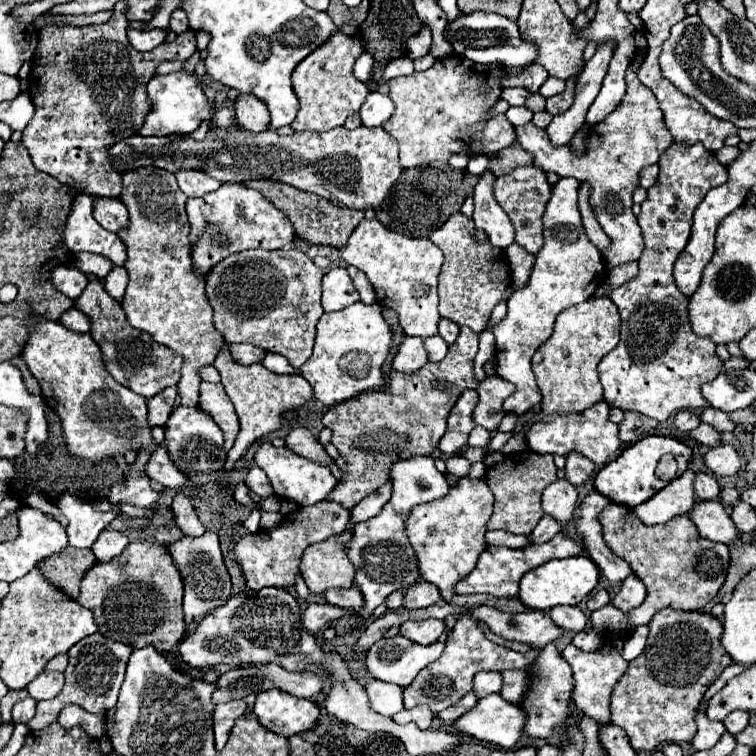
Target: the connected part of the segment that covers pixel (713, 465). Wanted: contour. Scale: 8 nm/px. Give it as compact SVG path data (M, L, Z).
M721 444L705 454L705 466L717 476L735 476L739 472L739 456L733 446Z

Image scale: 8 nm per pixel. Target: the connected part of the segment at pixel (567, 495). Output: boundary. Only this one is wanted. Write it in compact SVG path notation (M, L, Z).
M559 478L543 490L543 510L567 526L573 518L577 498L577 488L567 478Z

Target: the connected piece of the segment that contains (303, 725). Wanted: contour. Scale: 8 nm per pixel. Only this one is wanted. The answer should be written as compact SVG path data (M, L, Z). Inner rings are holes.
M277 688L259 692L253 712L265 728L287 738L313 728L319 718L317 704Z

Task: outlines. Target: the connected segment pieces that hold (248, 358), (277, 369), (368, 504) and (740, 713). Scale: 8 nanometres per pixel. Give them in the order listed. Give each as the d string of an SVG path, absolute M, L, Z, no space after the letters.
M231 344L231 352L233 352L233 358L241 364L261 362L261 358L265 356L265 352L261 348L253 348L249 344Z
M271 352L263 358L263 366L267 370L275 372L275 374L293 374L293 372L297 372L281 354L271 354Z
M383 484L381 488L377 488L373 494L365 496L353 510L351 510L351 522L365 522L373 516L377 516L381 512L381 508L387 504L387 500L391 498L391 484Z
M733 710L733 712L723 720L727 732L731 732L731 734L741 732L741 730L747 726L747 722L749 722L749 712L745 712L745 710Z

